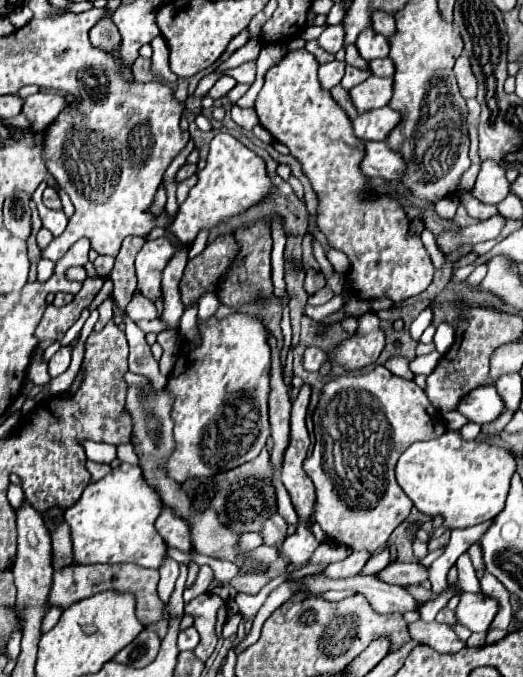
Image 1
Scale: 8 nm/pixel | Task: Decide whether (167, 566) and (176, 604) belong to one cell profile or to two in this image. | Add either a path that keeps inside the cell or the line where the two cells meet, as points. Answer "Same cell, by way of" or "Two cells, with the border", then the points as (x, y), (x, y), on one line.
Two cells, with the border (166, 605), (169, 603), (169, 598), (173, 593), (177, 578), (179, 577), (179, 564)

